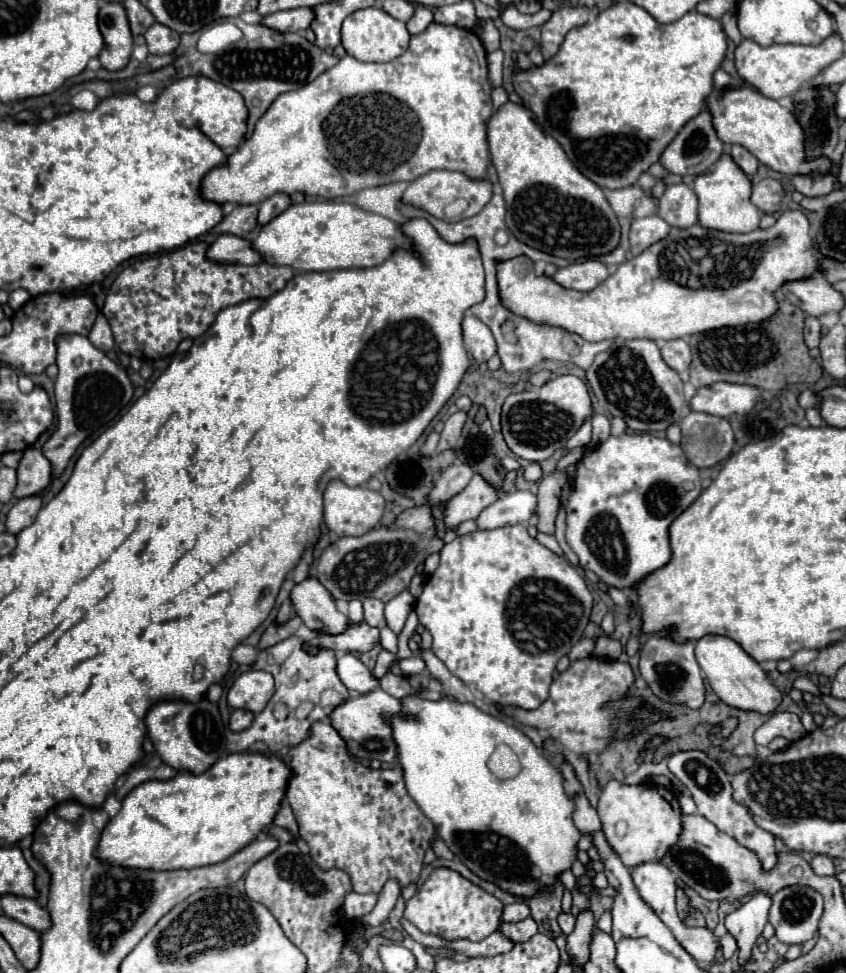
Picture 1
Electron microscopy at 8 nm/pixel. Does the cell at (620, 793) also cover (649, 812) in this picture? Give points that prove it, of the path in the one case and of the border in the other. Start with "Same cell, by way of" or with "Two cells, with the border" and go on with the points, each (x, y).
Same cell, by way of (636, 805)

